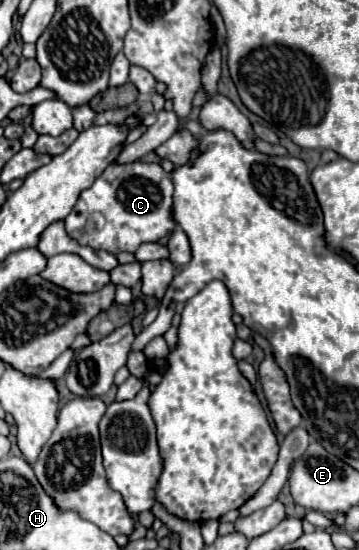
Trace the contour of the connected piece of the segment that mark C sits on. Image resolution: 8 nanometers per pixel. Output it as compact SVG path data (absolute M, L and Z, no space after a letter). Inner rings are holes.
M135 161L129 165L109 165L93 187L79 195L73 211L65 217L65 227L81 245L103 249L113 255L119 251L133 253L139 243L159 241L177 227L171 215L171 195L173 183L157 163Z

